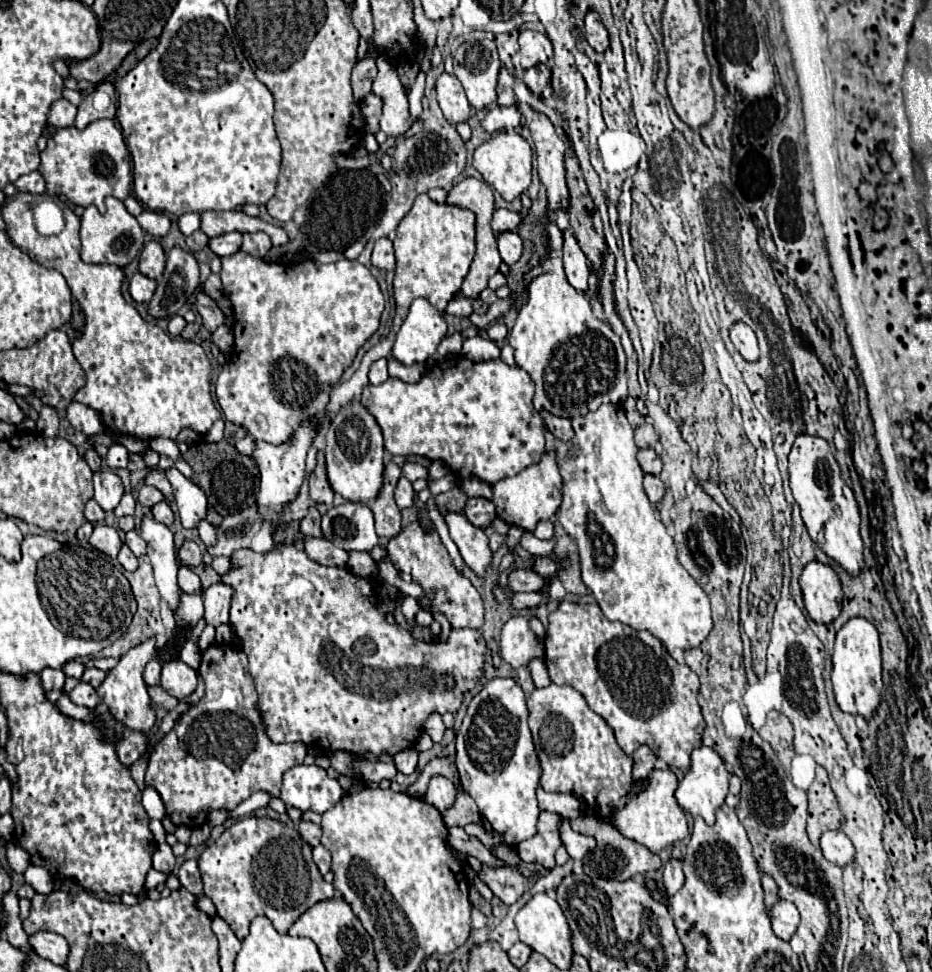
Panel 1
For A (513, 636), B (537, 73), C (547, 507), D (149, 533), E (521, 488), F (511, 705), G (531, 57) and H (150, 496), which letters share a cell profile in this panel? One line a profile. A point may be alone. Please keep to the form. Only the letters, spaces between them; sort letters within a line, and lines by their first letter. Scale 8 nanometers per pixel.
A
B
C E
D
F
G
H

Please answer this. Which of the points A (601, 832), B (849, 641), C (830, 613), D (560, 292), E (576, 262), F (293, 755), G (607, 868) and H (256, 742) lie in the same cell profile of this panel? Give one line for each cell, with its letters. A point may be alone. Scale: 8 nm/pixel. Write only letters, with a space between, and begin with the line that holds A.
A G
B
C
D
E
F H

